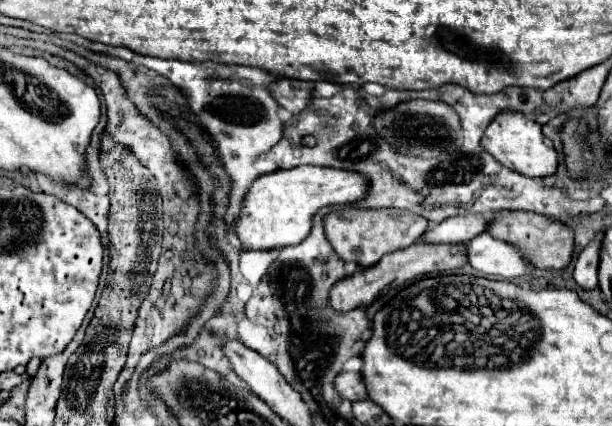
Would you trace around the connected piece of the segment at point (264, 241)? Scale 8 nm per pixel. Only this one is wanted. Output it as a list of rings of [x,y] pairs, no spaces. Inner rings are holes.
[[[296,166],[260,176],[244,198],[236,234],[242,248],[272,250],[300,244],[312,230],[312,218],[324,206],[354,204],[368,194],[368,176],[354,170],[338,170],[330,166]]]

